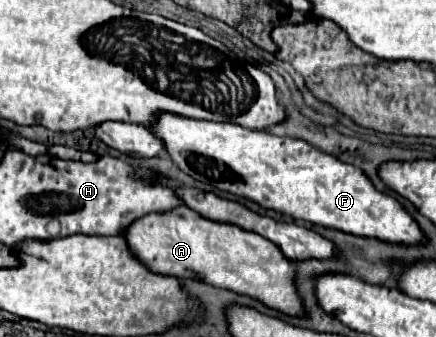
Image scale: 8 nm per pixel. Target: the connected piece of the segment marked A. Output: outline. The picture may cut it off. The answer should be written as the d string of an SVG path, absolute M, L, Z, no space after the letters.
M178 206L170 212L152 212L142 220L134 220L124 240L132 254L156 274L198 278L212 286L258 298L284 314L302 314L302 302L294 290L294 268L280 248L260 234L240 230L236 224L212 222L186 206Z

